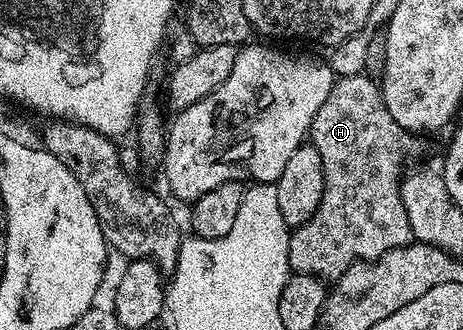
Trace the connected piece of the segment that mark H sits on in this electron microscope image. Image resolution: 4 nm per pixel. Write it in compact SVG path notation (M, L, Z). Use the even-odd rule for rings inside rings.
M365 74L343 75L335 78L328 101L320 105L320 113L310 126L309 142L313 143L320 161L324 161L324 197L320 209L290 233L288 257L291 272L316 275L323 281L337 281L354 263L373 261L392 251L407 247L414 239L401 200L401 183L406 159L422 151L422 143L413 131L405 131L382 100L382 88Z

